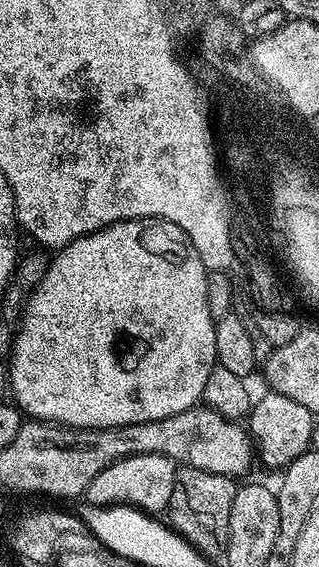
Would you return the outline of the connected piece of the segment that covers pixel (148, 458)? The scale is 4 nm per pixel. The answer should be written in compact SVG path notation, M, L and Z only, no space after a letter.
M148 453L147 455L129 455L96 473L84 493L85 502L94 506L110 507L126 504L147 513L165 512L170 505L172 489L178 476L178 467L167 455Z

